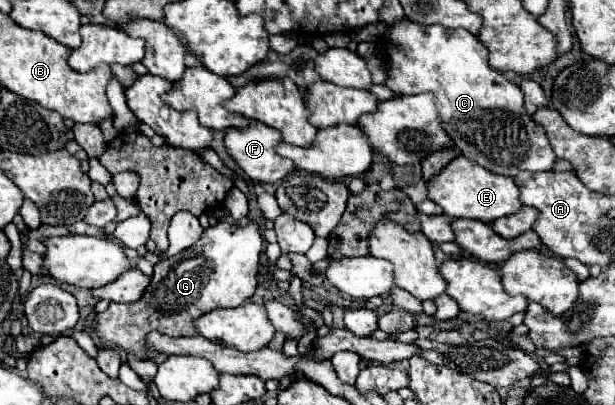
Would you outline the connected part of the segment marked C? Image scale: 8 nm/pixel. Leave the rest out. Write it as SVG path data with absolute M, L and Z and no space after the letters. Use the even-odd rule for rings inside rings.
M410 19L396 21L392 29L384 35L382 47L386 47L388 53L388 79L386 85L396 95L408 95L408 93L422 93L430 91L436 95L438 113L444 121L446 133L452 137L454 145L472 161L486 167L492 173L498 175L510 175L516 177L520 171L550 171L556 163L556 153L542 129L542 125L534 123L530 115L524 111L524 93L522 89L508 81L500 71L492 69L488 65L488 49L482 45L482 41L468 33L466 29L446 29L442 25L418 25Z

